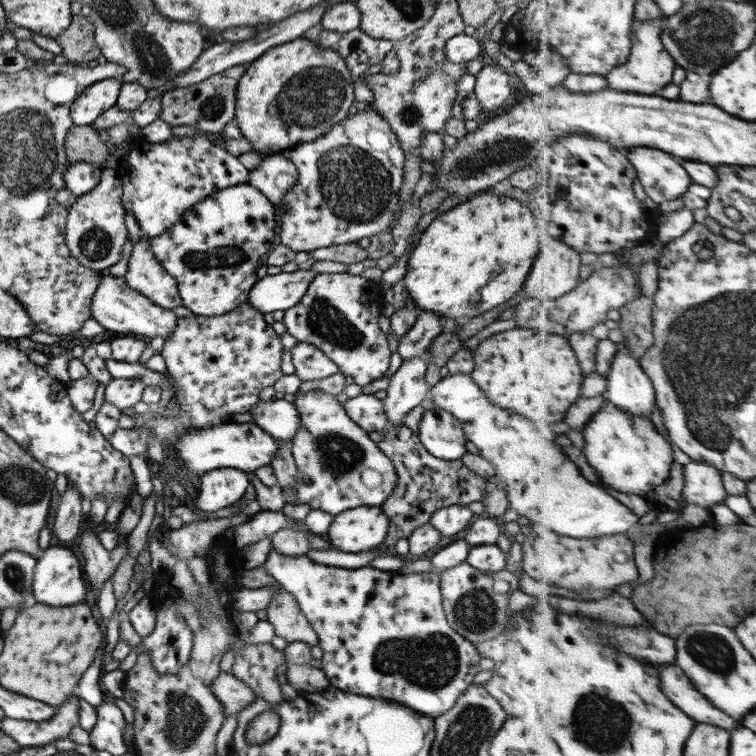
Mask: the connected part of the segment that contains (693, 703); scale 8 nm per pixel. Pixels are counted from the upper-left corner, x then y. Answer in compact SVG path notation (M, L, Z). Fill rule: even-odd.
M675 664L654 665L661 672L663 678L663 691L680 707L684 712L691 715L698 722L724 726L726 730L734 732L740 728L740 722L736 718L730 718L730 714L724 714L714 702L709 699L688 676L688 673Z

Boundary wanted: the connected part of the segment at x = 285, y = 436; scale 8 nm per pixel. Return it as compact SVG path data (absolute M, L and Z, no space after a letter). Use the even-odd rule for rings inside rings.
M285 399L260 401L250 412L264 432L277 440L291 441L301 425L301 418L294 403Z

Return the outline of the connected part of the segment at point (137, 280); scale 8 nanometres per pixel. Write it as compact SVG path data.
M141 235L133 247L124 276L127 285L166 310L183 306L176 278L156 260L148 237Z

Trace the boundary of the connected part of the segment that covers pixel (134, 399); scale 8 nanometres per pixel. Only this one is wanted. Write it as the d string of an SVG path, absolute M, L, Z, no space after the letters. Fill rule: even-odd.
M113 378L106 386L105 400L117 406L122 412L130 412L143 398L144 382L137 378Z

